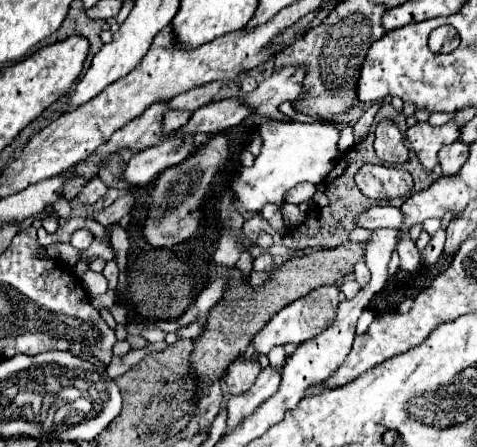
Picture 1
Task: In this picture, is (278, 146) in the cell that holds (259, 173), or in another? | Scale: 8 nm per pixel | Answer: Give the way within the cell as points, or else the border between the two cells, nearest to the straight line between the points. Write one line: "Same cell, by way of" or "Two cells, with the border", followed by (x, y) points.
Same cell, by way of (274, 162)

